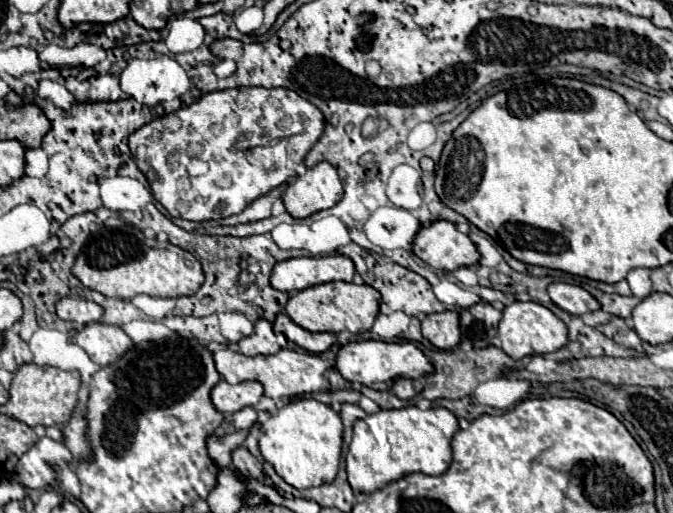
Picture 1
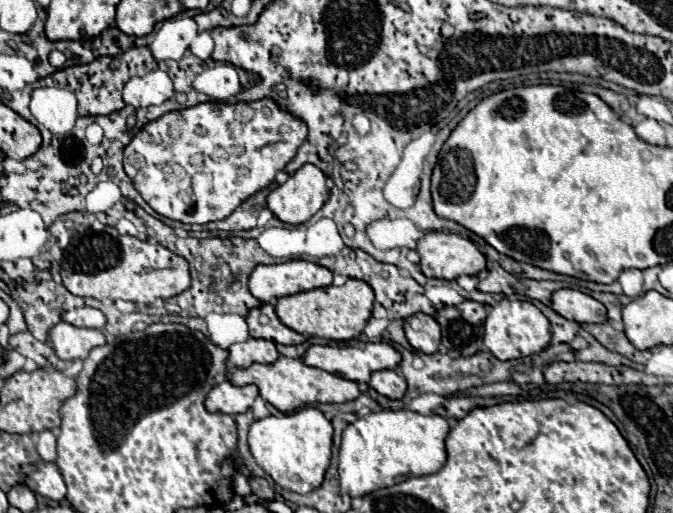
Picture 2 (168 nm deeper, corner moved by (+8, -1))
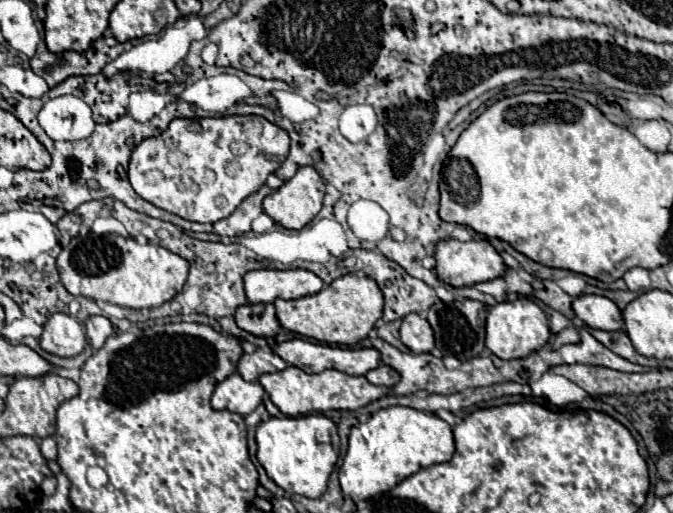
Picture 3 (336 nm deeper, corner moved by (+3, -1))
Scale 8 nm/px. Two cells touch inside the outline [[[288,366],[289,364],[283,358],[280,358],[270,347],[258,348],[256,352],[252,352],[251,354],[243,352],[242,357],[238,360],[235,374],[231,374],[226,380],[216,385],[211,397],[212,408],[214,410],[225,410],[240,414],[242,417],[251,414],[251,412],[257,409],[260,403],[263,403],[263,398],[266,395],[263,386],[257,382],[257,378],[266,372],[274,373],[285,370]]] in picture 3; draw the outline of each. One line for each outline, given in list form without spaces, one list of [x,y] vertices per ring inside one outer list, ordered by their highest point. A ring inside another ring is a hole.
[[[258,348],[256,352],[251,354],[243,352],[242,357],[238,360],[236,373],[247,382],[255,382],[260,375],[266,372],[282,371],[288,366],[289,364],[280,358],[272,348]]]
[[[238,373],[218,383],[211,397],[214,410],[225,410],[245,417],[257,409],[266,393],[259,382],[247,382]]]

